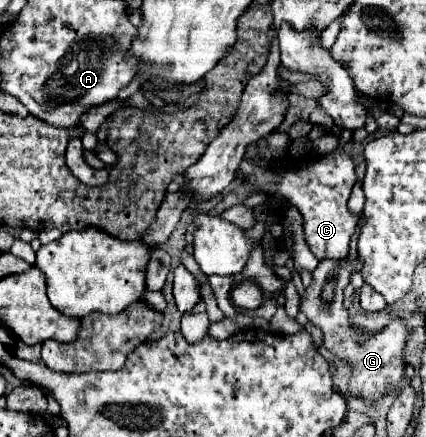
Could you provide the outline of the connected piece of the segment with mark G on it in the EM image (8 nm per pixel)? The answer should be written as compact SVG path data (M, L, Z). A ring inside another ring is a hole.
M356 258L354 262L344 260L322 260L318 268L312 272L312 284L306 288L306 298L300 302L300 310L308 316L324 332L324 346L332 354L344 358L352 366L350 390L354 396L362 396L368 402L374 402L384 396L386 390L400 384L404 376L404 344L408 338L408 328L402 318L396 318L386 326L386 330L370 336L354 326L348 324L348 310L342 306L344 288L350 284L350 276L360 272L362 260Z

